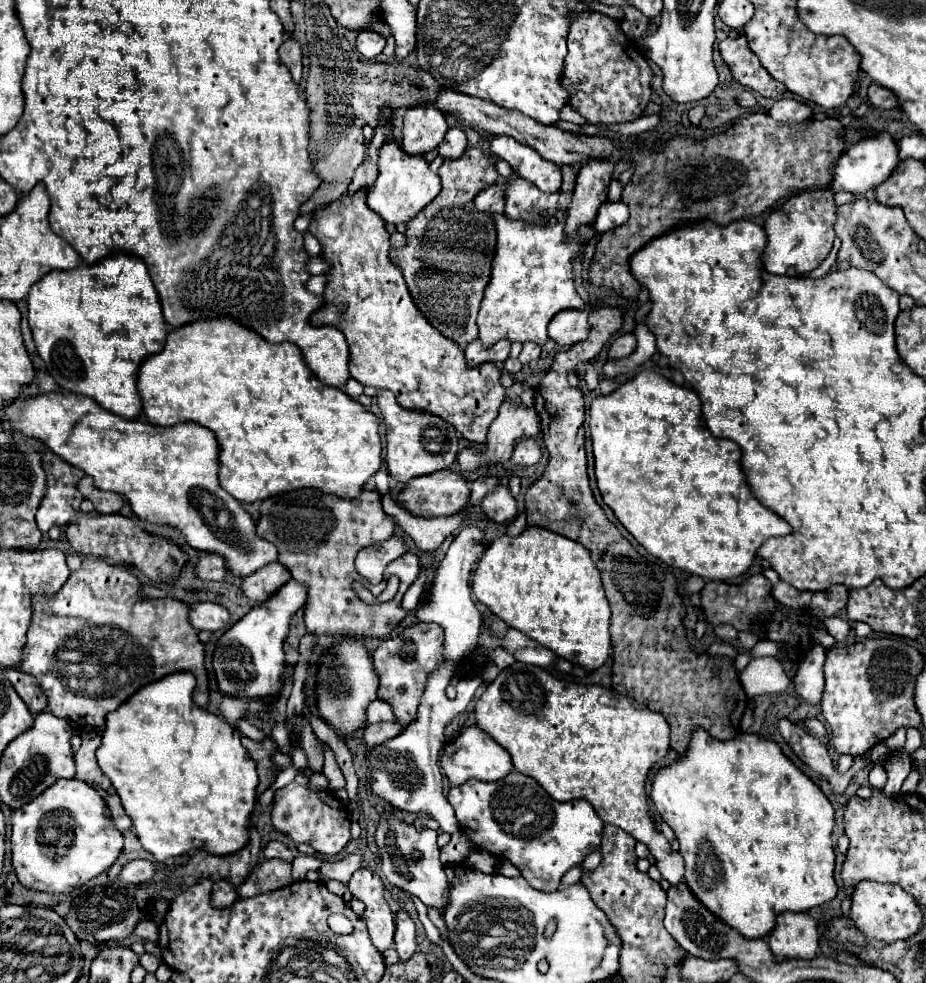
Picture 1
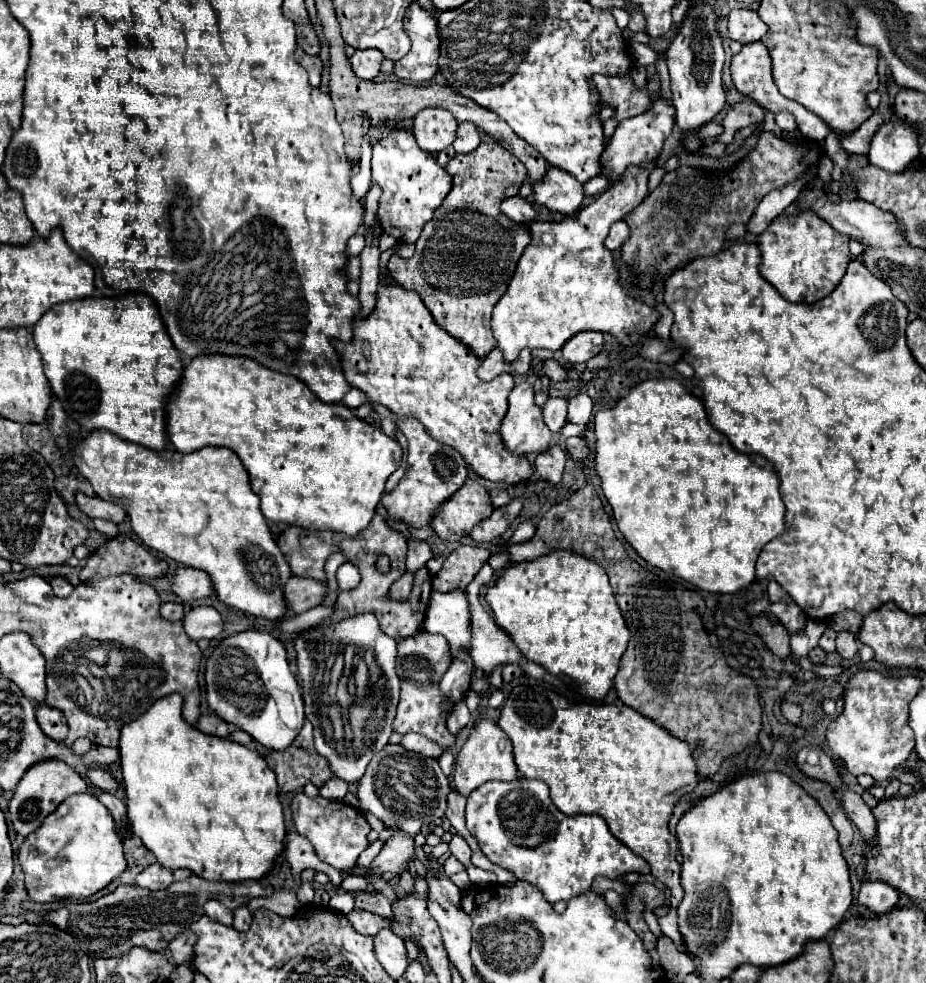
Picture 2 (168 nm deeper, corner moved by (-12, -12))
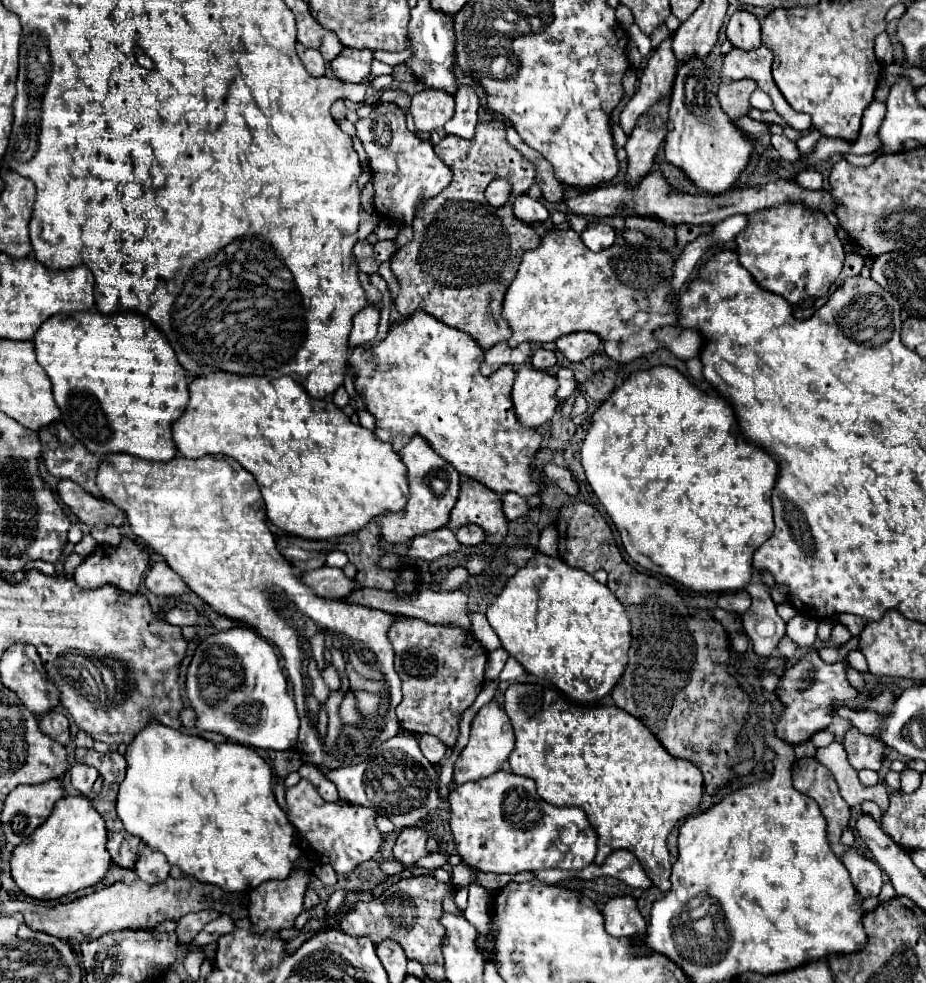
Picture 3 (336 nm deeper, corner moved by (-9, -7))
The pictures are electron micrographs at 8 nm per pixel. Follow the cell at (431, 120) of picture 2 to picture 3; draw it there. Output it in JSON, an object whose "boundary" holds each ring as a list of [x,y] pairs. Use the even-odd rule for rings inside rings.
{"boundary":[[[426,89],[412,97],[410,113],[416,123],[416,131],[432,133],[442,129],[454,115],[454,97],[440,89]]]}

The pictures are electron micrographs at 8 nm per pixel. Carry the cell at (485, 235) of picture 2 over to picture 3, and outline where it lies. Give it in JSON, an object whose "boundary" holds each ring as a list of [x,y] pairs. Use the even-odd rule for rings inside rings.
{"boundary":[[[496,119],[478,123],[474,139],[446,135],[438,145],[434,145],[436,155],[450,167],[454,179],[442,191],[442,195],[436,195],[434,199],[430,199],[430,203],[426,203],[426,207],[418,209],[418,215],[412,223],[414,239],[398,249],[390,259],[390,267],[400,283],[400,293],[394,301],[400,315],[406,317],[416,309],[424,309],[438,321],[468,333],[482,349],[490,349],[496,343],[510,339],[510,327],[506,327],[506,321],[500,317],[502,295],[514,281],[524,251],[538,247],[540,239],[540,235],[528,223],[516,219],[512,213],[512,203],[516,195],[528,191],[528,187],[534,183],[536,171],[528,159],[524,159],[514,147],[506,143],[504,127],[506,125]],[[494,179],[506,179],[512,185],[510,197],[502,207],[492,207],[484,195],[486,187]]]}

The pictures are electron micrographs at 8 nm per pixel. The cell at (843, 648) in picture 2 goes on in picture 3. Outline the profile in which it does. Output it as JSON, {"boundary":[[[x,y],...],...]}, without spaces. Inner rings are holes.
{"boundary":[[[834,625],[834,629],[832,629],[832,645],[836,645],[836,647],[842,647],[844,643],[848,643],[848,639],[850,639],[852,635],[850,635],[850,631],[846,631],[846,627],[844,625]]]}

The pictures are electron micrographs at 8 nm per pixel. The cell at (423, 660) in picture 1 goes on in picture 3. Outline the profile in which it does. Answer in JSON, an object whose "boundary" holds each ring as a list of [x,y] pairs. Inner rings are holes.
{"boundary":[[[398,619],[390,631],[388,631],[388,639],[394,647],[396,653],[396,673],[402,679],[402,701],[396,707],[396,715],[398,715],[398,723],[404,731],[408,733],[430,733],[436,735],[444,745],[454,747],[456,739],[458,739],[458,723],[460,723],[460,715],[464,709],[468,709],[476,695],[482,691],[484,685],[484,665],[486,665],[486,657],[488,653],[484,651],[484,647],[474,638],[474,636],[460,627],[442,627],[436,625],[436,629],[440,629],[438,633],[434,631],[434,625],[428,625],[420,619]],[[442,651],[450,653],[450,651],[458,651],[462,655],[466,655],[464,659],[458,657],[458,661],[446,661],[446,657],[442,659]]]}

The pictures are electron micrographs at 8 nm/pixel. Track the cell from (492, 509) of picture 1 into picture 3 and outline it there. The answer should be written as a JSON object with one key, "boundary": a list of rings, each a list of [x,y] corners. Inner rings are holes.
{"boundary":[[[466,525],[466,527],[460,527],[456,531],[456,539],[462,545],[478,545],[478,543],[482,543],[486,539],[486,533],[478,525]]]}

